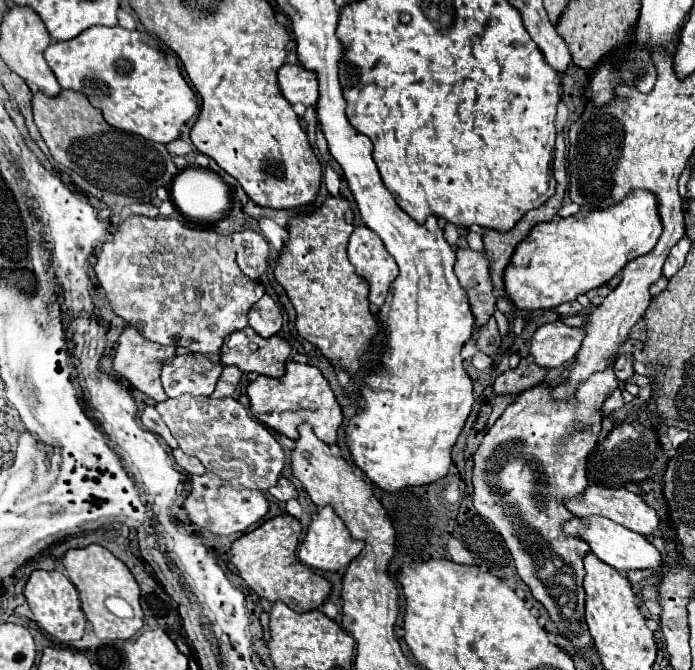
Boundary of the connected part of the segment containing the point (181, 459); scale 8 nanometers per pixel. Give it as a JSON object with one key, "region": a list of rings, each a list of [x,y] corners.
{"region":[[[177,447],[177,449],[173,449],[173,457],[175,457],[177,465],[179,465],[181,469],[185,469],[187,473],[191,473],[191,475],[201,475],[201,473],[205,473],[203,463],[201,463],[199,459],[195,459],[195,457],[185,455],[179,447]]]}

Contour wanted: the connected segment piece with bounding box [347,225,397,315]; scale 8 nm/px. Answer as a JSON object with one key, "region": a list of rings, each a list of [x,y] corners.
{"region":[[[365,225],[355,227],[349,239],[347,253],[355,271],[361,277],[365,277],[371,287],[369,301],[371,301],[371,307],[375,309],[373,313],[377,315],[377,311],[383,307],[387,299],[389,285],[397,277],[397,263],[383,247],[383,241],[379,239],[379,235]]]}

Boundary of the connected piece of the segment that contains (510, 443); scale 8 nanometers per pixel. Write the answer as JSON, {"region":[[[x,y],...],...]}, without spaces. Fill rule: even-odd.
{"region":[[[607,369],[603,373],[595,373],[587,383],[579,385],[577,399],[571,403],[559,403],[551,399],[549,387],[531,387],[523,391],[513,405],[505,409],[505,413],[495,421],[495,425],[487,431],[483,437],[479,449],[473,455],[475,467],[473,467],[473,505],[477,513],[485,519],[489,519],[497,531],[501,533],[507,549],[511,551],[515,559],[515,567],[519,577],[529,585],[533,597],[545,605],[549,611],[553,623],[561,633],[571,637],[573,645],[583,649],[587,643],[591,643],[591,635],[587,631],[585,623],[585,611],[583,611],[583,555],[589,551],[587,541],[579,537],[567,537],[563,535],[563,527],[569,519],[575,519],[567,509],[567,501],[581,499],[587,489],[587,477],[585,477],[585,459],[587,451],[595,447],[597,433],[601,429],[601,403],[607,397],[611,389],[619,385],[613,369]],[[579,425],[591,425],[587,431],[573,427]],[[531,533],[539,537],[539,543],[531,539]]]}

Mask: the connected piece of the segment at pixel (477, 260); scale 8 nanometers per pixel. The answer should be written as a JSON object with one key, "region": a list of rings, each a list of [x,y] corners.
{"region":[[[459,249],[457,251],[457,263],[455,263],[455,275],[461,281],[463,289],[467,291],[471,311],[477,319],[477,325],[481,321],[487,321],[495,311],[495,295],[493,295],[493,281],[489,275],[489,257],[485,251],[473,251],[473,249]]]}

